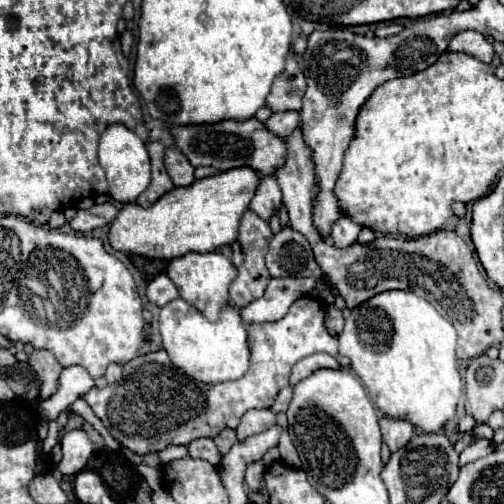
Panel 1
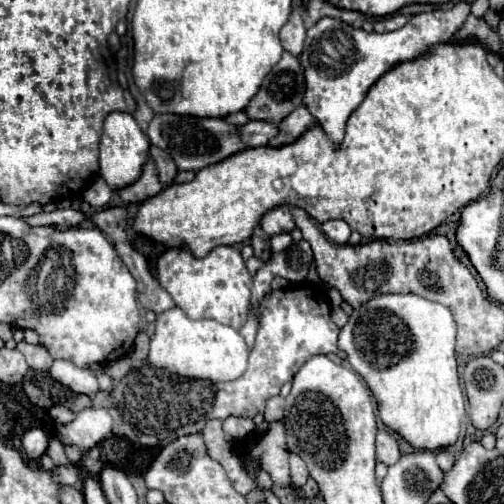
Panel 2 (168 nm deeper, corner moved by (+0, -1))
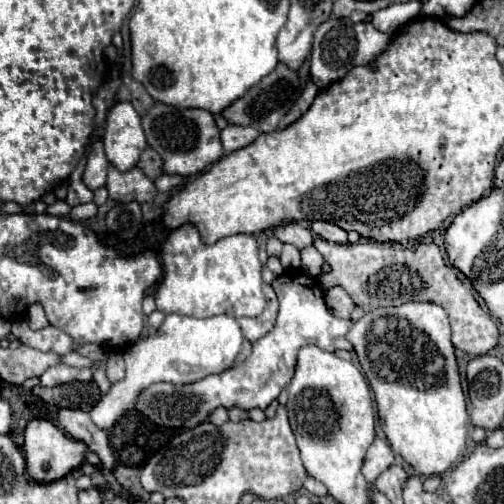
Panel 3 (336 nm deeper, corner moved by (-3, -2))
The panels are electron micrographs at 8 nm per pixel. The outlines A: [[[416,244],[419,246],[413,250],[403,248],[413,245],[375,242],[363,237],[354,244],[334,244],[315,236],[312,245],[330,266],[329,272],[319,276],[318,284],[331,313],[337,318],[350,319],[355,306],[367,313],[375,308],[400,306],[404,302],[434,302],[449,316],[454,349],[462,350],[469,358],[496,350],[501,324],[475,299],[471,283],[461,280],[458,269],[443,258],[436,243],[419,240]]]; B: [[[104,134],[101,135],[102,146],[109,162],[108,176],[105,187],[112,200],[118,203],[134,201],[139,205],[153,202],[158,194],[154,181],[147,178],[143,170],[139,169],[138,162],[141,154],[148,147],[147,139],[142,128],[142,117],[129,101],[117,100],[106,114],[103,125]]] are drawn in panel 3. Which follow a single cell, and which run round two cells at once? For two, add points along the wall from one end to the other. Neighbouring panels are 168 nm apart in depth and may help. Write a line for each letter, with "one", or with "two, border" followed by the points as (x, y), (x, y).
A: two, border (324, 293), (331, 287), (338, 285), (355, 305)
B: two, border (110, 165), (121, 171), (126, 171), (135, 164), (137, 165)

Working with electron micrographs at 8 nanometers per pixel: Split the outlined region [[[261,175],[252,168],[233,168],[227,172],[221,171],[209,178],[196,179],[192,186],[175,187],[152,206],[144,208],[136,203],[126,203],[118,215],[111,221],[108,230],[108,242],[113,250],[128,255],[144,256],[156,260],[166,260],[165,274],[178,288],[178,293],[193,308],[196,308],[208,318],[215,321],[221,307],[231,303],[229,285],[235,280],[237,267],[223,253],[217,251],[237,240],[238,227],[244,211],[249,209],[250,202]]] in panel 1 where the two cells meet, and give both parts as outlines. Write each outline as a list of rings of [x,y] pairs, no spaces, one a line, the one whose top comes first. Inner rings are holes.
[[[233,168],[221,171],[209,178],[196,179],[192,186],[175,187],[152,206],[144,208],[136,203],[126,203],[118,215],[111,221],[108,230],[108,242],[113,250],[128,255],[144,256],[156,260],[174,260],[189,252],[207,253],[217,251],[237,240],[238,227],[244,211],[249,209],[250,202],[261,175],[252,168]]]
[[[220,251],[207,253],[189,252],[180,258],[174,258],[167,262],[165,274],[178,288],[178,293],[193,308],[196,308],[208,318],[215,321],[218,318],[221,307],[231,303],[229,298],[229,285],[235,280],[237,267]]]

